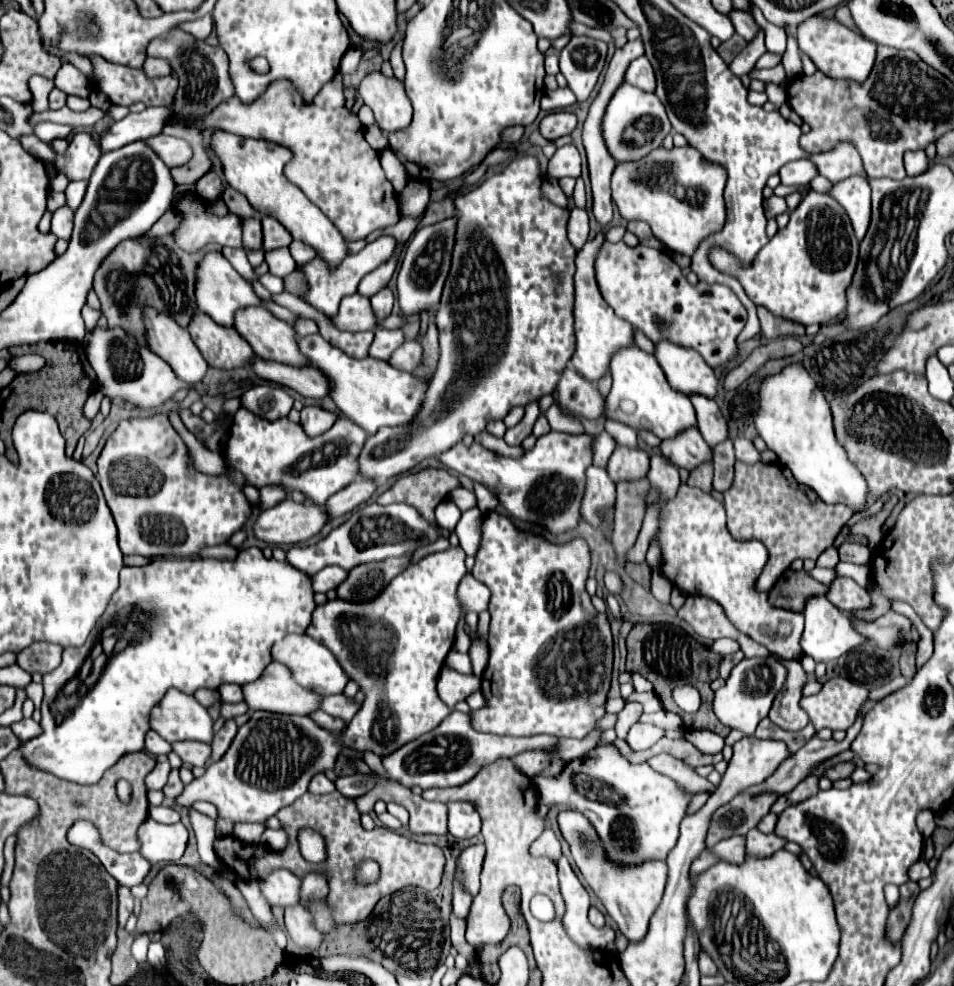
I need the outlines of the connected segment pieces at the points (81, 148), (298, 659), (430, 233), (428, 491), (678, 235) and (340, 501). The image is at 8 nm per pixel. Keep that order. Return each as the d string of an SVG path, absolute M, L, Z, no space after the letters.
M77 132L67 152L55 160L55 170L63 172L71 182L89 180L99 158L101 158L101 150L95 144L95 140L85 132Z
M307 634L301 636L287 636L285 640L281 640L281 644L277 644L277 648L273 648L273 660L283 662L285 666L291 668L293 678L303 686L309 688L313 692L321 692L321 694L343 694L349 676L345 674L345 670L341 668L341 664L337 662L337 658L317 640L313 640Z
M453 218L433 226L419 228L405 246L405 258L397 276L397 292L401 310L411 316L421 310L431 310L439 298L449 272L449 252L453 248Z
M425 468L415 474L401 476L389 490L377 496L377 504L409 504L429 522L435 522L435 508L441 504L453 488L459 486L459 480L443 468Z
M685 146L673 150L657 148L657 152L637 164L617 164L611 190L613 202L627 222L647 222L663 246L691 256L705 236L719 232L725 224L725 182L727 176L719 164L705 160L695 148Z
M357 478L357 480L353 480L349 486L345 486L341 492L333 494L333 496L327 500L327 504L323 506L323 510L325 510L325 514L327 514L329 518L343 516L343 514L351 512L353 508L357 508L359 504L367 502L367 500L373 496L375 488L377 488L375 482L371 482L371 480L359 480L359 478Z

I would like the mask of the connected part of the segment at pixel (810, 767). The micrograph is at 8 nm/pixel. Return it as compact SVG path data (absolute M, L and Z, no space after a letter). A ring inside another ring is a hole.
M853 724L847 730L847 736L843 742L835 742L835 740L819 740L813 736L813 740L809 740L799 752L791 754L787 760L781 762L781 766L775 770L773 776L769 776L763 784L759 784L757 788L749 788L747 792L757 794L757 792L777 792L777 794L787 794L791 792L801 780L805 780L809 774L813 774L823 762L827 762L829 758L849 750L851 740L859 734L863 724Z

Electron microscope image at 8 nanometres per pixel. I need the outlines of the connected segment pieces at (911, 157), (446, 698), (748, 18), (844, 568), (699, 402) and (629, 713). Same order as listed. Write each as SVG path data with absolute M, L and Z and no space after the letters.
M907 152L905 154L907 176L917 176L917 174L921 174L927 168L929 168L929 162L927 162L925 152Z
M445 668L441 672L441 676L439 676L437 692L439 692L439 698L449 708L455 708L457 702L461 702L469 694L477 692L479 684L481 684L481 680L477 676L465 676L465 674L459 674L459 672L451 670L451 668Z
M733 10L728 16L735 26L736 33L742 36L746 42L752 41L760 30L753 15L748 12Z
M839 562L837 566L835 566L835 572L839 574L839 576L849 576L849 578L853 578L857 584L861 584L861 586L865 586L867 584L867 580L869 580L869 568L867 566L855 566L855 564L845 564L845 562Z
M693 396L693 406L697 408L697 422L699 432L705 438L705 442L715 448L717 444L725 442L729 438L729 426L725 416L721 414L715 400L709 400L705 396Z
M639 702L625 704L625 708L617 714L617 724L615 724L617 738L625 738L627 732L629 732L629 728L639 720L641 714L643 714L643 706Z

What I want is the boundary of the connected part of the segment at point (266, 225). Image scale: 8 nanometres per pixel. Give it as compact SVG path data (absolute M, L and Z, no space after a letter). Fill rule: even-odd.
M265 216L265 220L261 220L263 224L263 238L265 238L265 250L277 250L283 246L291 244L291 234L285 230L283 224L279 224L277 220Z

